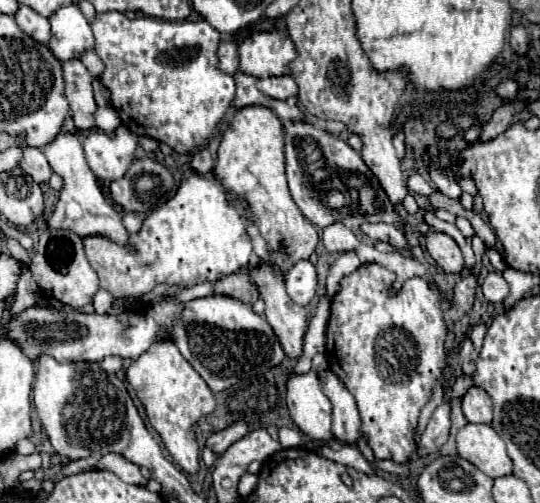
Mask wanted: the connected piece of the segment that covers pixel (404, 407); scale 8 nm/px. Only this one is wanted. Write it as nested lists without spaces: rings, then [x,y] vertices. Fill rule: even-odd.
[[[367,263],[341,281],[341,291],[331,303],[331,317],[327,325],[327,349],[325,357],[331,371],[343,381],[349,393],[355,397],[361,413],[361,431],[369,437],[369,447],[377,459],[391,459],[395,463],[407,463],[415,453],[415,431],[423,405],[429,401],[431,391],[445,365],[443,341],[445,321],[437,297],[429,285],[419,279],[407,279],[399,295],[389,295],[389,285],[397,275],[383,265]]]

